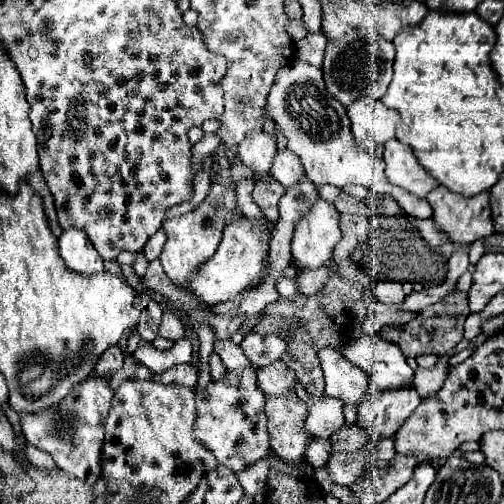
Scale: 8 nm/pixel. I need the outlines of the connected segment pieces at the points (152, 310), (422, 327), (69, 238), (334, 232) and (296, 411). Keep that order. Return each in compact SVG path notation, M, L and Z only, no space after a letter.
M148 294L136 296L134 306L142 312L140 322L136 326L136 332L142 336L142 340L152 342L158 336L158 326L160 326L160 320L162 320L162 310L160 310L158 302L154 302Z
M452 292L450 296L442 298L440 302L428 306L424 312L418 314L418 318L410 320L404 330L394 330L394 328L384 328L382 330L382 338L398 344L404 352L404 356L412 356L418 358L422 354L434 354L434 356L442 356L448 354L464 336L464 320L468 318L470 308L468 308L468 296L464 292Z
M78 230L62 232L62 236L58 238L58 250L66 268L72 272L84 276L104 272L104 262L98 256L98 252L94 252L94 246L90 244L90 240L86 240L84 232Z
M318 198L318 204L296 224L290 252L298 270L316 270L332 258L332 250L342 236L338 216L334 204Z
M266 396L268 432L272 452L284 460L302 460L310 436L304 430L308 416L306 404L296 396L294 400L282 400L282 396Z

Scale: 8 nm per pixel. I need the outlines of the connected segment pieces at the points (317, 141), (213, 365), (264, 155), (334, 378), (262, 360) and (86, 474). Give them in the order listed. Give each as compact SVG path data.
M292 60L282 68L272 84L272 90L266 100L266 114L272 118L274 126L286 136L288 148L302 160L306 176L316 184L332 184L344 188L348 184L362 184L368 192L388 196L400 204L404 212L414 218L430 218L430 204L424 198L410 196L402 188L386 184L384 160L374 158L362 148L354 148L354 136L350 134L350 120L346 108L334 100L322 80L322 68Z
M212 352L210 354L210 374L212 374L212 380L220 380L224 372L226 372L226 368L224 368L220 356L216 352Z
M264 130L262 132L250 132L246 140L238 146L238 160L252 168L256 178L268 176L272 168L272 160L276 158L276 140L270 138Z
M322 348L318 352L326 378L326 396L338 398L344 404L360 406L368 390L368 376L350 364L338 348Z
M248 332L246 338L240 342L240 348L244 350L246 358L254 366L262 368L262 366L268 366L274 360L282 358L282 354L286 352L286 342L280 336L274 336L274 334L260 336L260 334Z
M90 376L82 384L76 384L62 404L36 414L22 414L22 434L28 444L48 452L64 472L86 484L94 484L100 478L100 454L104 440L102 422L108 416L112 396L114 392L106 378Z

